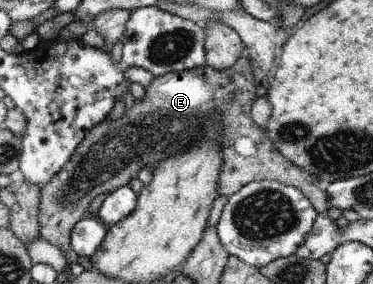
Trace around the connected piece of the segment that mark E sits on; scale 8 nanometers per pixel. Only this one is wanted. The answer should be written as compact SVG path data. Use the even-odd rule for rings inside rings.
M242 54L240 58L230 67L224 70L216 70L208 64L190 70L174 71L156 77L147 87L145 97L139 103L135 100L131 110L124 113L123 118L110 120L107 118L95 127L92 127L84 140L79 144L75 154L68 160L51 182L40 188L39 236L46 239L51 245L57 246L64 254L68 252L71 245L71 232L75 224L84 216L89 215L87 209L90 202L100 196L103 192L112 192L118 187L128 185L132 178L136 178L138 170L143 166L153 168L164 159L194 147L203 139L203 126L208 123L216 123L219 128L219 141L223 152L223 165L218 181L219 195L226 195L227 198L238 192L243 186L252 181L278 181L285 185L292 185L297 188L314 205L316 212L326 213L329 206L329 196L325 190L318 188L318 181L314 175L298 168L289 160L286 160L279 150L274 146L271 138L267 135L264 126L259 127L251 117L251 106L258 98L256 85L253 81L253 68L248 56ZM238 138L248 138L256 146L256 154L244 156L236 150L234 142Z

